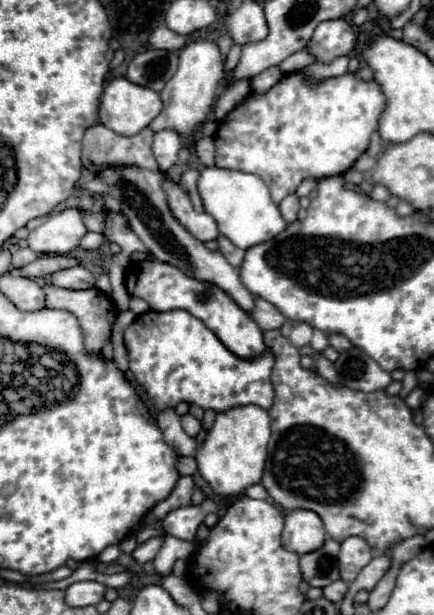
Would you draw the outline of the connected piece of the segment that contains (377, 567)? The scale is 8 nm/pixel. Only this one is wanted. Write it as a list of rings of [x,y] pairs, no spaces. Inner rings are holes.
[[[377,555],[367,567],[361,569],[357,579],[349,585],[349,597],[353,597],[357,591],[373,591],[377,581],[381,581],[381,577],[389,571],[389,565],[391,565],[389,555]]]

